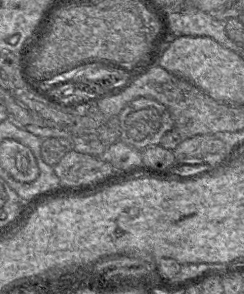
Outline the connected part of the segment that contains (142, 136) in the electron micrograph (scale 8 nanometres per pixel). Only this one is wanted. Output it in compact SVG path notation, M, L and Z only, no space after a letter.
M138 97L129 102L118 118L120 141L139 150L159 145L163 135L175 128L168 109L148 97Z

